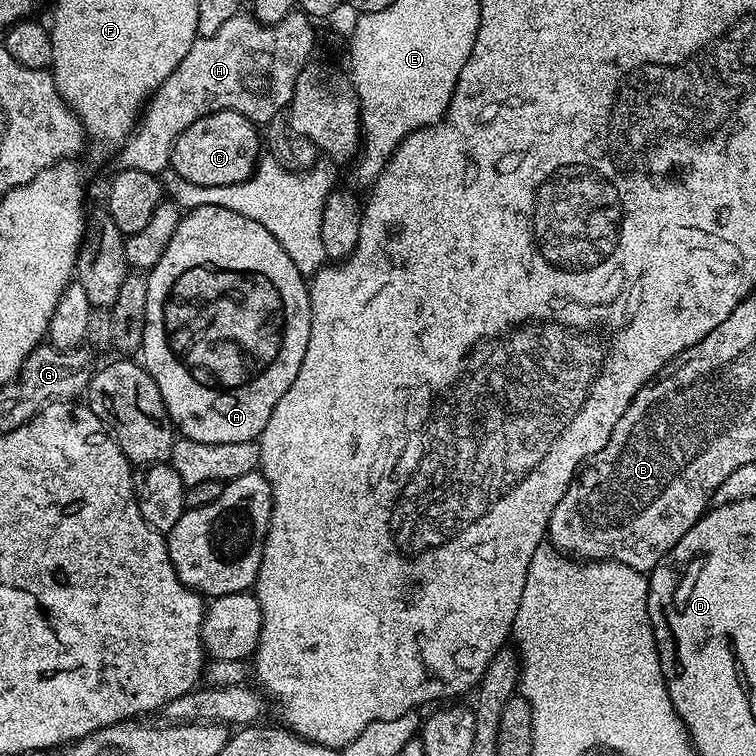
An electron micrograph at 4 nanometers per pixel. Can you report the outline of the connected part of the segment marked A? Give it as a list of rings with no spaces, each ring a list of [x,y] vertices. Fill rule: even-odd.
[[[198,206],[185,211],[178,222],[178,230],[174,230],[174,238],[170,238],[170,246],[166,246],[166,254],[158,258],[147,277],[142,363],[162,394],[162,402],[172,419],[175,431],[183,439],[207,444],[259,441],[262,430],[266,430],[266,422],[270,422],[270,414],[274,414],[274,406],[278,406],[278,398],[282,398],[282,394],[290,390],[290,382],[294,382],[294,377],[302,366],[302,358],[306,358],[312,321],[312,303],[308,297],[309,281],[298,270],[298,266],[294,266],[290,254],[282,250],[278,238],[274,238],[274,234],[270,234],[270,230],[262,226],[262,222],[246,218],[243,214],[234,214],[234,210],[226,210],[222,206]]]

